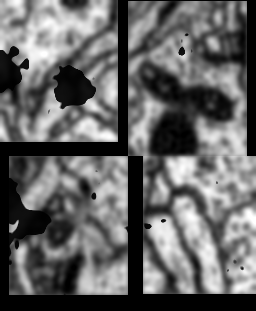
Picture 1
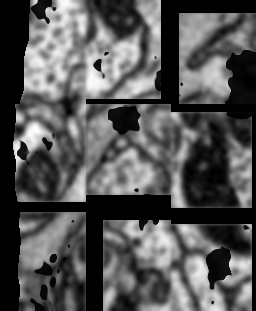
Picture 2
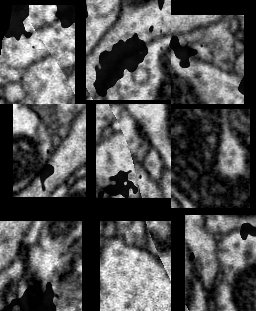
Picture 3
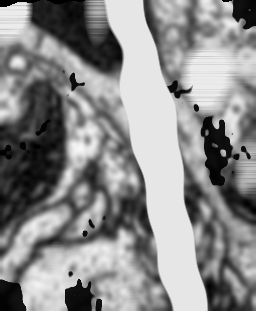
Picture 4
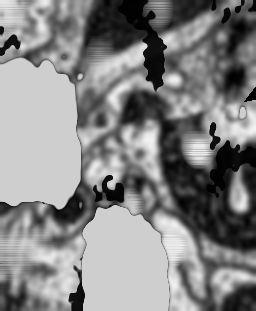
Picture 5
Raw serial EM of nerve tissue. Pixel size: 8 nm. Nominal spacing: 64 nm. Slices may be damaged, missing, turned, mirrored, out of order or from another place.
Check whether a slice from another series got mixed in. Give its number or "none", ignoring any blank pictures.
none

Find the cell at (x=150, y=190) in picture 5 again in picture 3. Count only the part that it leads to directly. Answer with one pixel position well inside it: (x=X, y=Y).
(x=153, y=163)

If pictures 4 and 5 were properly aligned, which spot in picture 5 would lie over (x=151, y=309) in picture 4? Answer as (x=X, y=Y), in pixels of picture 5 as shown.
(x=49, y=305)

